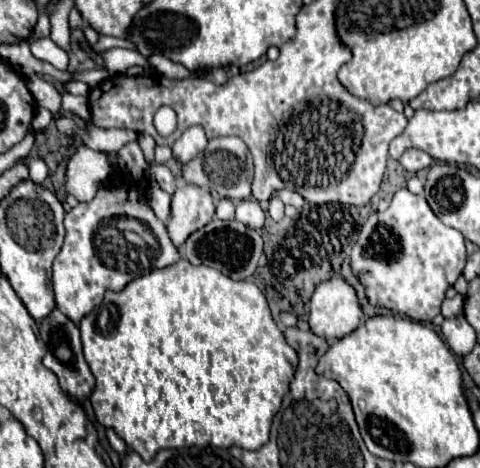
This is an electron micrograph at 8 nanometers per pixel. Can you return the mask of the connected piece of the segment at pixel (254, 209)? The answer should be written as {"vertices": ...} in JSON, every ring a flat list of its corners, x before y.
{"vertices":[[242,199,236,203,236,221,250,229,260,229,264,225,264,211,256,199]]}

